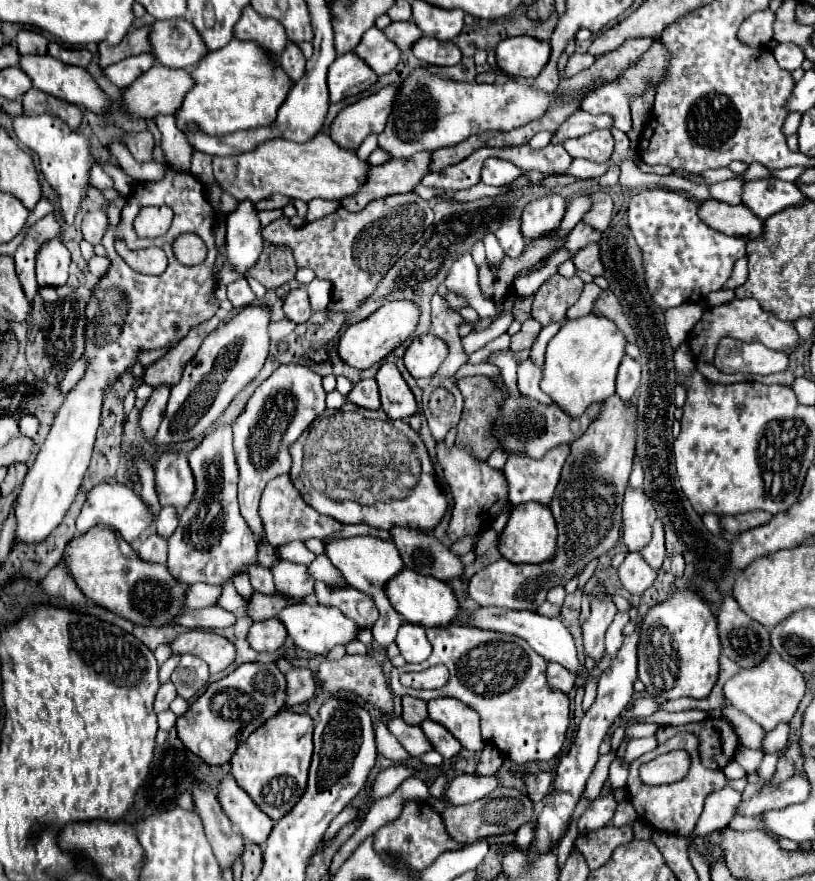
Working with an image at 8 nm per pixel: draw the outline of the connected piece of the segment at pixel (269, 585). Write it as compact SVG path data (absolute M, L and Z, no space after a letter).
M255 565L249 569L249 579L251 579L251 585L255 591L259 593L279 593L275 589L275 583L273 583L273 577L271 577L271 571L267 567L261 567L261 565Z

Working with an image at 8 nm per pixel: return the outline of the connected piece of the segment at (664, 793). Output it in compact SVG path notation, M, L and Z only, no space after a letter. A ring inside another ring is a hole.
M677 733L675 737L671 737L669 741L661 743L655 751L635 759L629 767L629 779L627 779L627 789L629 789L629 801L633 803L639 819L645 819L653 829L661 831L661 833L667 833L667 835L675 835L675 837L687 837L689 839L689 847L697 849L697 837L691 837L693 831L695 831L695 825L703 813L703 805L705 805L705 799L713 793L713 791L719 791L723 789L727 783L725 775L721 771L709 771L701 759L699 759L699 739L693 735L693 733ZM673 749L685 749L691 753L691 771L685 779L677 781L677 783L671 783L667 787L663 785L643 785L643 781L639 781L639 765L643 763L643 759L647 757L653 759L661 753L667 753L667 751L673 751Z

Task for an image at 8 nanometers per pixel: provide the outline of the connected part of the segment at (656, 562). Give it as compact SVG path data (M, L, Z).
M659 519L653 525L653 539L641 551L641 555L653 569L661 569L663 559L665 559L665 539L663 539L663 525Z

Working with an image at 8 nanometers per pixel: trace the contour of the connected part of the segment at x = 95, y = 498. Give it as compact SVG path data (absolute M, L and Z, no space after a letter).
M101 483L89 491L87 501L77 517L77 531L79 533L85 533L93 525L107 525L107 527L115 529L117 533L121 533L121 537L127 543L131 543L143 531L153 531L155 519L149 515L149 509L141 501L141 497L135 495L129 487L119 485L119 483Z

